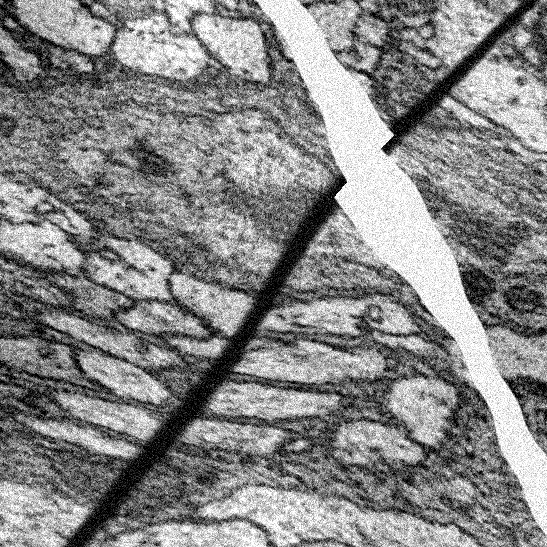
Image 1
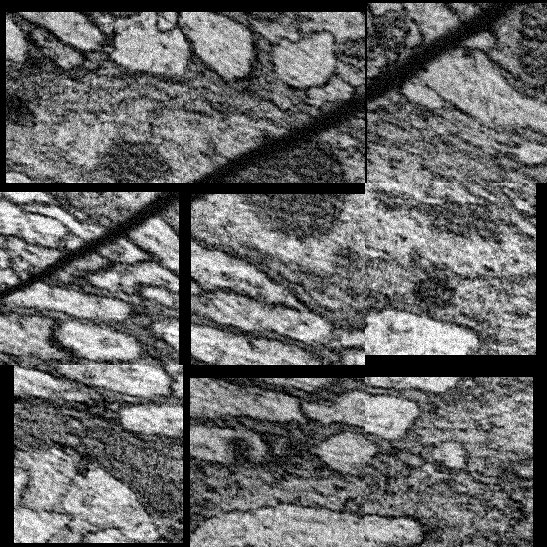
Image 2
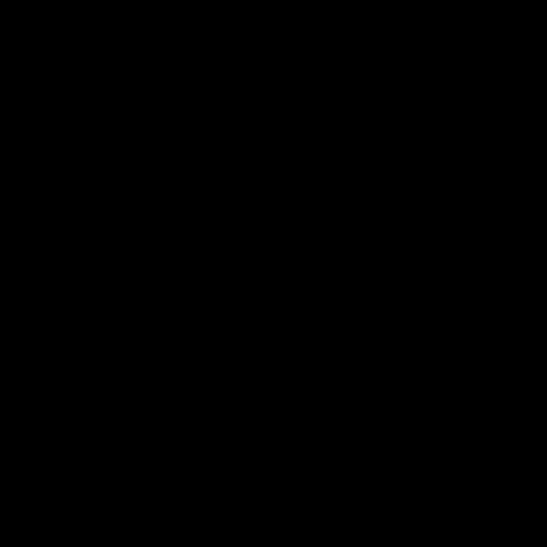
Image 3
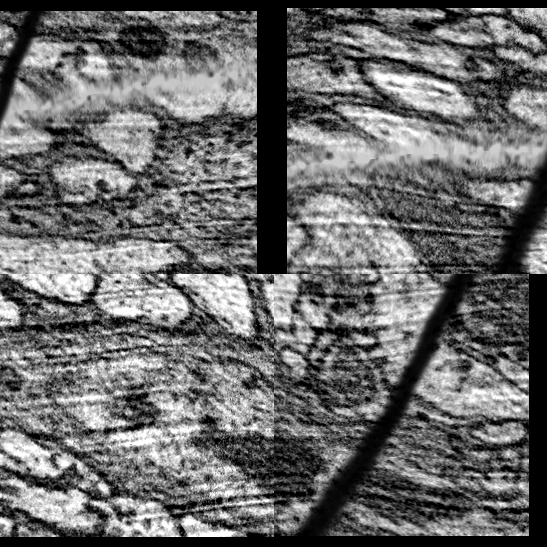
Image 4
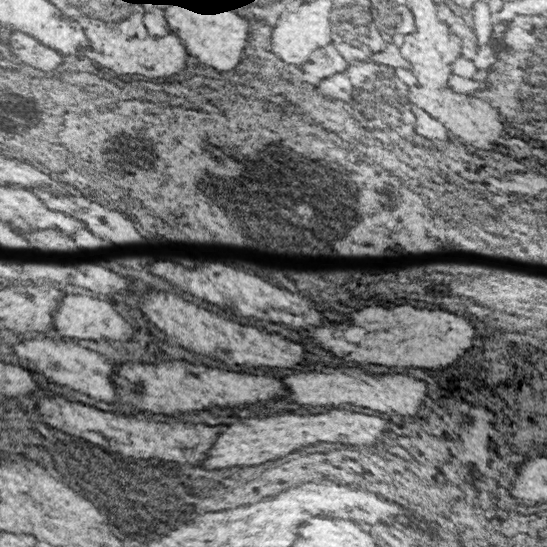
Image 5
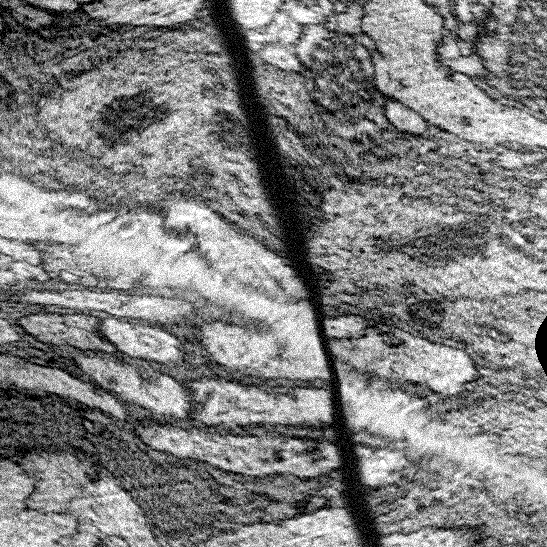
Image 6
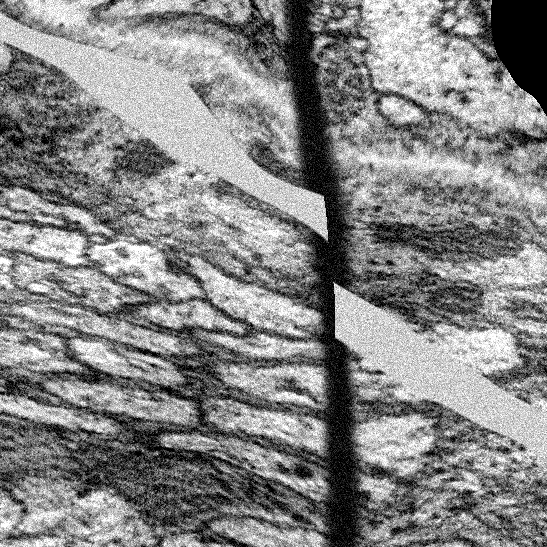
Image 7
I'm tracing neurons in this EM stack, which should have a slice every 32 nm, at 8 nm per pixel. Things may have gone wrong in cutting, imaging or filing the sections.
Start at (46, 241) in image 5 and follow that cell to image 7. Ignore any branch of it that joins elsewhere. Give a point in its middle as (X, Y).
(78, 286)

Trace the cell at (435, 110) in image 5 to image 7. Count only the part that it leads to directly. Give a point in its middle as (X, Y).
(403, 21)

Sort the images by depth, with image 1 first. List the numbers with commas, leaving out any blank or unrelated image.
1, 4, 7, 6, 2, 5

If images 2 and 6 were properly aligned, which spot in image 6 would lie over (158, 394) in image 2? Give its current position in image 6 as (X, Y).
(169, 411)

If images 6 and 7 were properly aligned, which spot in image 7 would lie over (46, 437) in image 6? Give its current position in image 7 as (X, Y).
(30, 462)

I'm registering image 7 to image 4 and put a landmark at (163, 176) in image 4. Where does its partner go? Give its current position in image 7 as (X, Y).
(458, 468)

